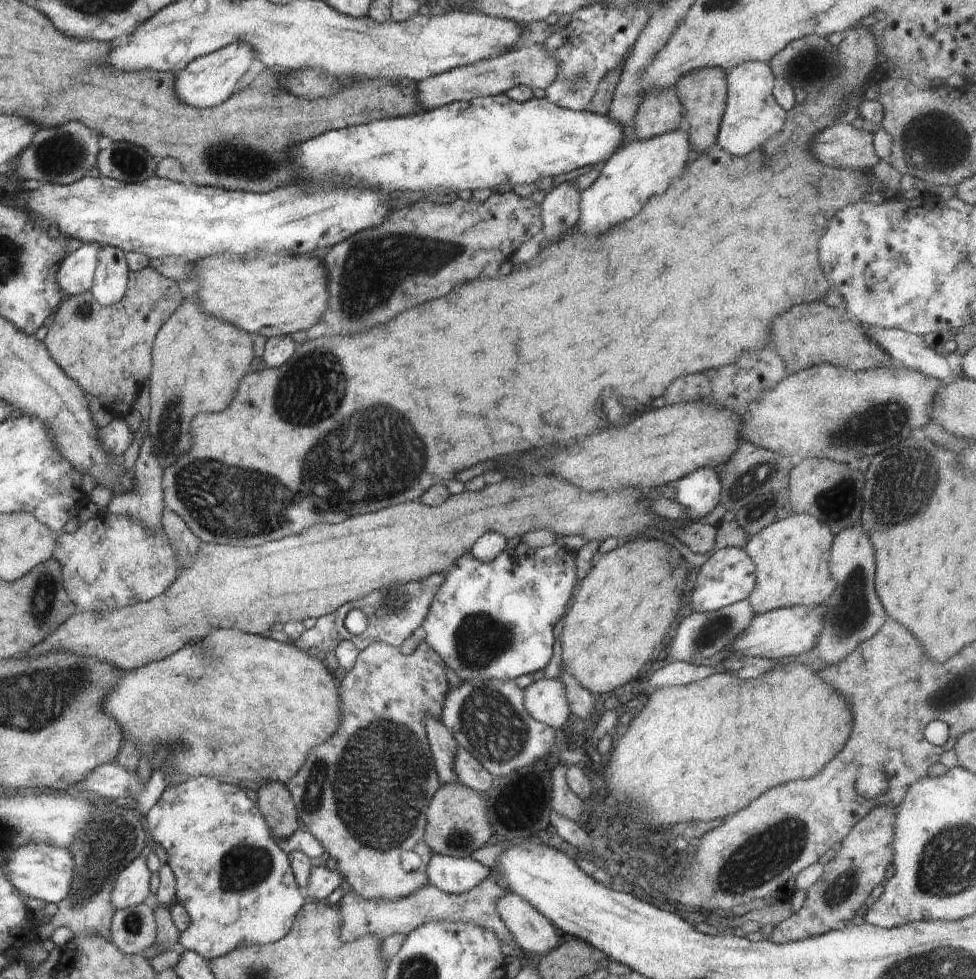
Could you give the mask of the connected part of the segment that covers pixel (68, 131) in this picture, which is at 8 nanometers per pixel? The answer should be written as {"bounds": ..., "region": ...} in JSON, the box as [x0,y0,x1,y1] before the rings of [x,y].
{"bounds":[14,122,100,185],"region":[[[70,122],[66,126],[39,128],[33,144],[16,157],[14,172],[22,180],[35,180],[41,183],[69,185],[81,181],[88,170],[96,166],[100,134],[92,134],[80,122]]]}

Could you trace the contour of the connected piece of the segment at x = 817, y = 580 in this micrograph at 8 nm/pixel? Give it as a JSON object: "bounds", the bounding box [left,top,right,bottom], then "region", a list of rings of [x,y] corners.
{"bounds":[744,512,836,614],"region":[[[791,512],[782,520],[775,520],[755,534],[744,546],[748,556],[756,566],[756,584],[752,594],[747,598],[754,610],[754,614],[780,609],[794,608],[794,606],[818,606],[825,604],[836,588],[836,580],[829,572],[830,553],[835,535],[824,522],[820,522],[812,514]]]}

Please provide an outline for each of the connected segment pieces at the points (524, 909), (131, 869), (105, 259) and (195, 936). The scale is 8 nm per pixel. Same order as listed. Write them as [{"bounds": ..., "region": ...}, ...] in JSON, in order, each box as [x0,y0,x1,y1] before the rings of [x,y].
[{"bounds":[496,889,556,955],"region":[[[508,889],[506,896],[498,900],[496,910],[504,926],[510,930],[513,942],[518,944],[520,952],[530,951],[545,955],[556,946],[556,928],[526,898],[520,898]]]},{"bounds":[111,856,150,910],"region":[[[138,856],[132,860],[118,875],[111,900],[115,910],[130,908],[142,904],[150,894],[150,870],[146,866],[146,858]]]},{"bounds":[88,245,131,306],"region":[[[110,245],[99,247],[94,282],[88,291],[98,302],[102,302],[102,306],[110,306],[125,297],[131,272],[124,250]]]},{"bounds":[144,775,307,961],"region":[[[200,775],[185,779],[182,784],[172,784],[167,786],[158,799],[158,802],[144,814],[146,820],[146,830],[150,832],[155,842],[158,842],[164,850],[168,852],[168,866],[172,868],[175,878],[175,902],[182,904],[190,918],[190,926],[184,932],[179,933],[178,949],[192,950],[198,952],[207,961],[213,958],[220,958],[230,951],[244,945],[265,945],[274,943],[288,934],[288,930],[293,927],[296,914],[300,912],[307,899],[305,893],[299,888],[294,876],[290,859],[285,852],[282,852],[272,836],[266,819],[262,816],[257,803],[250,800],[245,789],[240,788],[236,783],[216,777]]]}]

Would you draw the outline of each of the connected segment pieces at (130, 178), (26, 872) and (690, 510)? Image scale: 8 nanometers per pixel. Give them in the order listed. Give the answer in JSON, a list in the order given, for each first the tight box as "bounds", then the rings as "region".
[{"bounds":[98,142,156,183],"region":[[[114,142],[104,148],[98,161],[98,172],[102,177],[116,179],[125,183],[137,183],[154,174],[156,162],[146,149],[126,142]]]},{"bounds":[3,842,76,904],"region":[[[30,842],[22,846],[8,858],[8,862],[4,862],[3,867],[6,876],[23,895],[57,904],[68,896],[72,888],[73,873],[76,872],[76,863],[70,851],[62,846],[52,846],[48,842]]]},{"bounds":[675,468,722,520],"region":[[[702,468],[677,480],[675,502],[678,502],[686,510],[688,517],[684,520],[700,519],[716,508],[716,505],[720,502],[720,493],[722,492],[719,477],[719,470]]]}]

